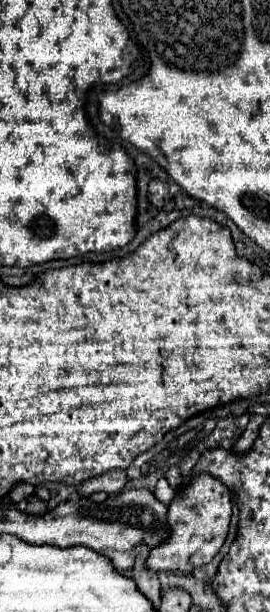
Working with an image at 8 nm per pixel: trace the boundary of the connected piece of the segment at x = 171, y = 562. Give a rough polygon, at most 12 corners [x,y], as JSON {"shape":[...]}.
{"shape":[[210,474],[168,506],[170,536],[144,566],[190,572],[228,536],[232,500]]}

